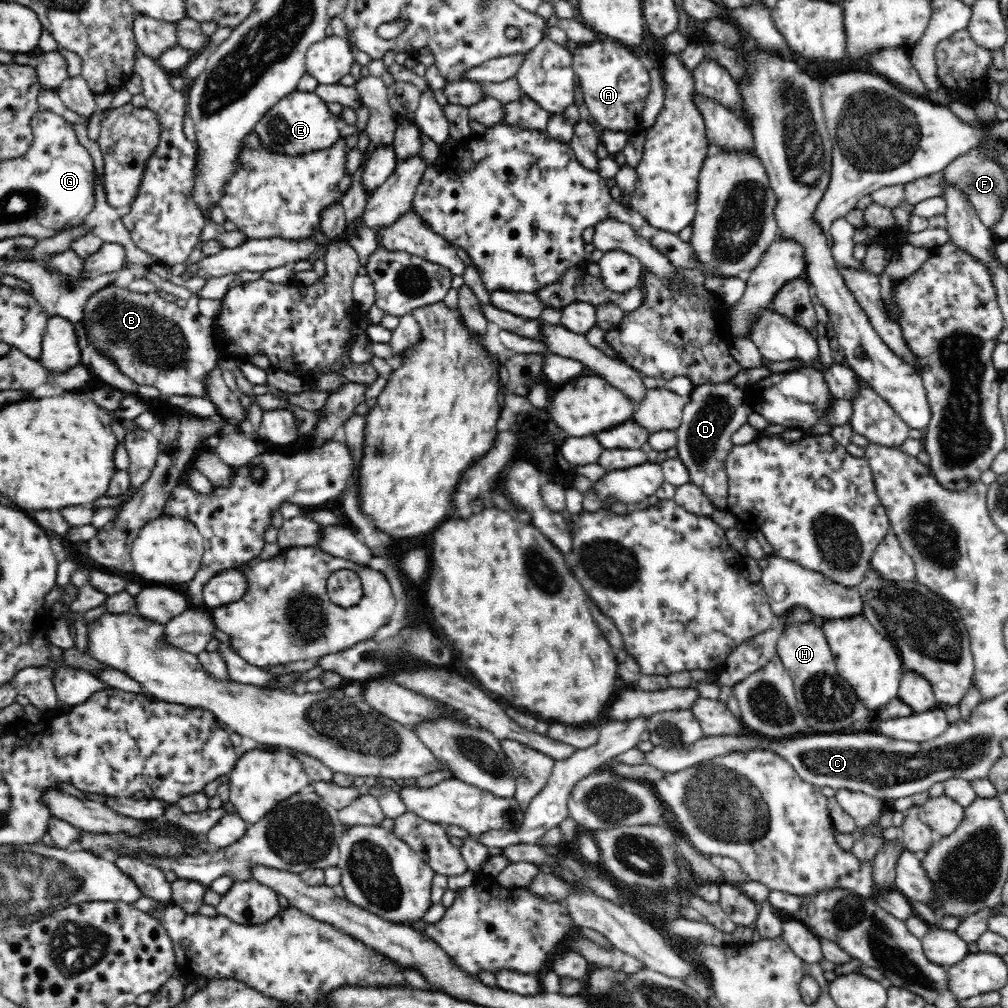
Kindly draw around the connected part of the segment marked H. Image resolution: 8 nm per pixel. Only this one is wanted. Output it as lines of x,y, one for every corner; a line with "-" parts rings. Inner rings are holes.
802,624
790,628
780,636
777,652
788,675
792,677
798,711
807,723
809,734
853,734
857,733
854,724
871,726
874,723
876,712
868,710
868,707
856,696
856,692
852,692
849,682
839,675
835,657
820,627

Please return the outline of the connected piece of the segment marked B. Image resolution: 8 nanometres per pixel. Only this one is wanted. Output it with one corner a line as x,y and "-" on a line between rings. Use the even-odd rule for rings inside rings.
190,273
184,284
192,296
185,303
167,301
158,293
130,293
122,288
106,287
99,290
84,309
86,328
92,336
95,350
105,352
120,367
120,370
138,384
150,384
161,393
161,402
170,397
185,396
190,398
208,397
206,386
209,374
217,367
219,350
215,344
215,321
202,315
198,310
199,274

